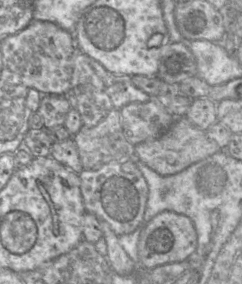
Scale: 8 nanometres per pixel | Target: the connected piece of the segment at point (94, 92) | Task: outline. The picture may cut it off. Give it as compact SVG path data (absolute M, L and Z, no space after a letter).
M76 47L69 97L85 127L96 126L113 109L105 83L92 68L91 59Z

